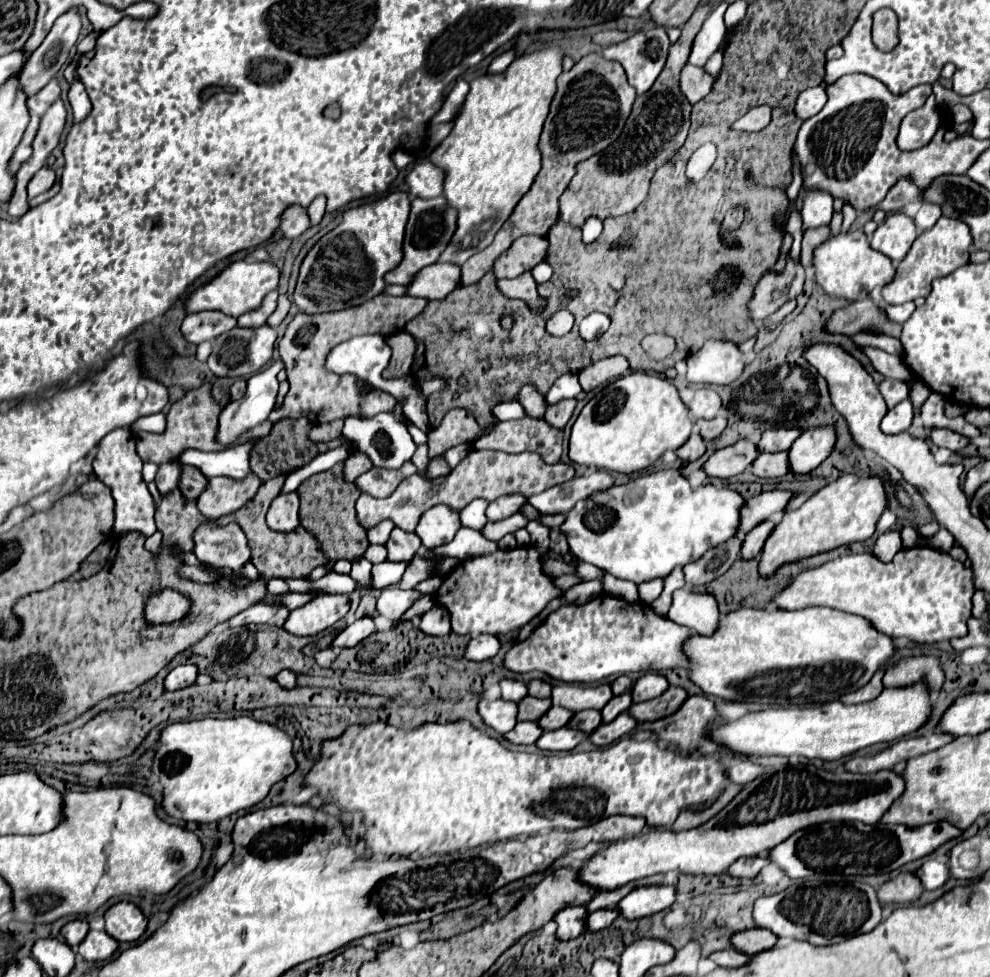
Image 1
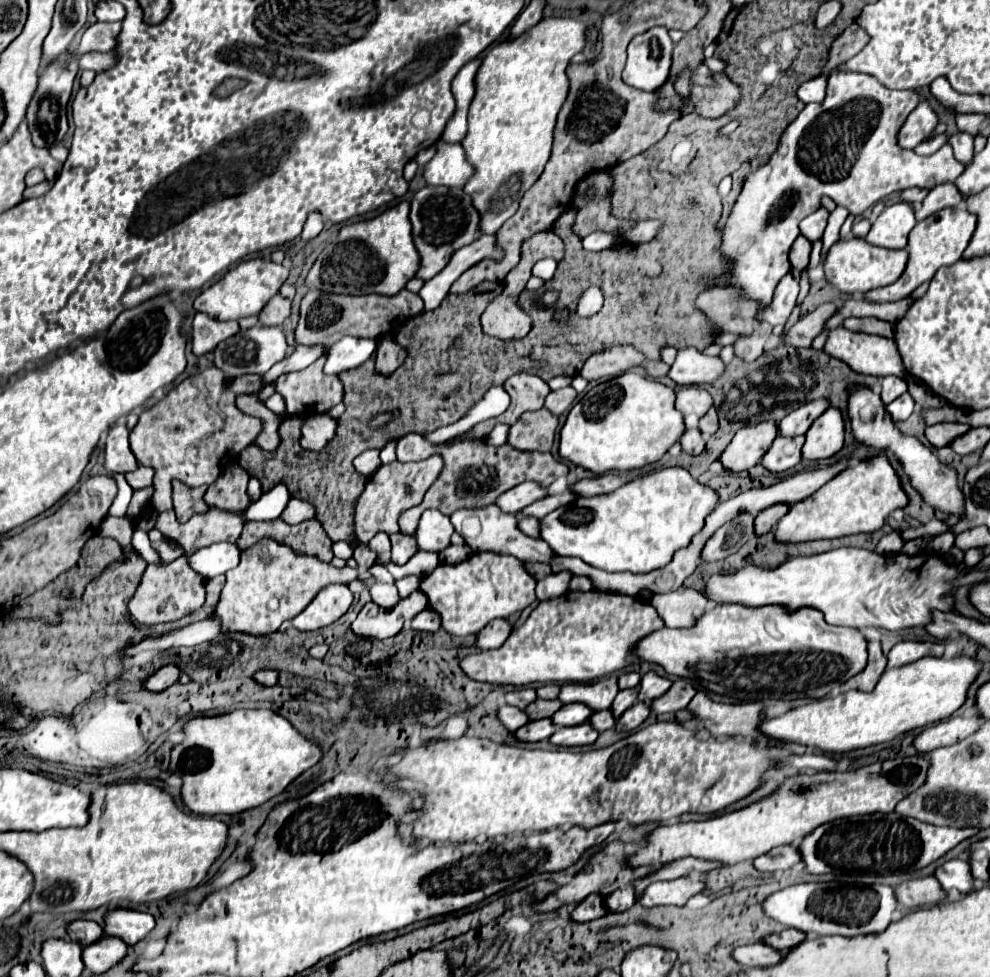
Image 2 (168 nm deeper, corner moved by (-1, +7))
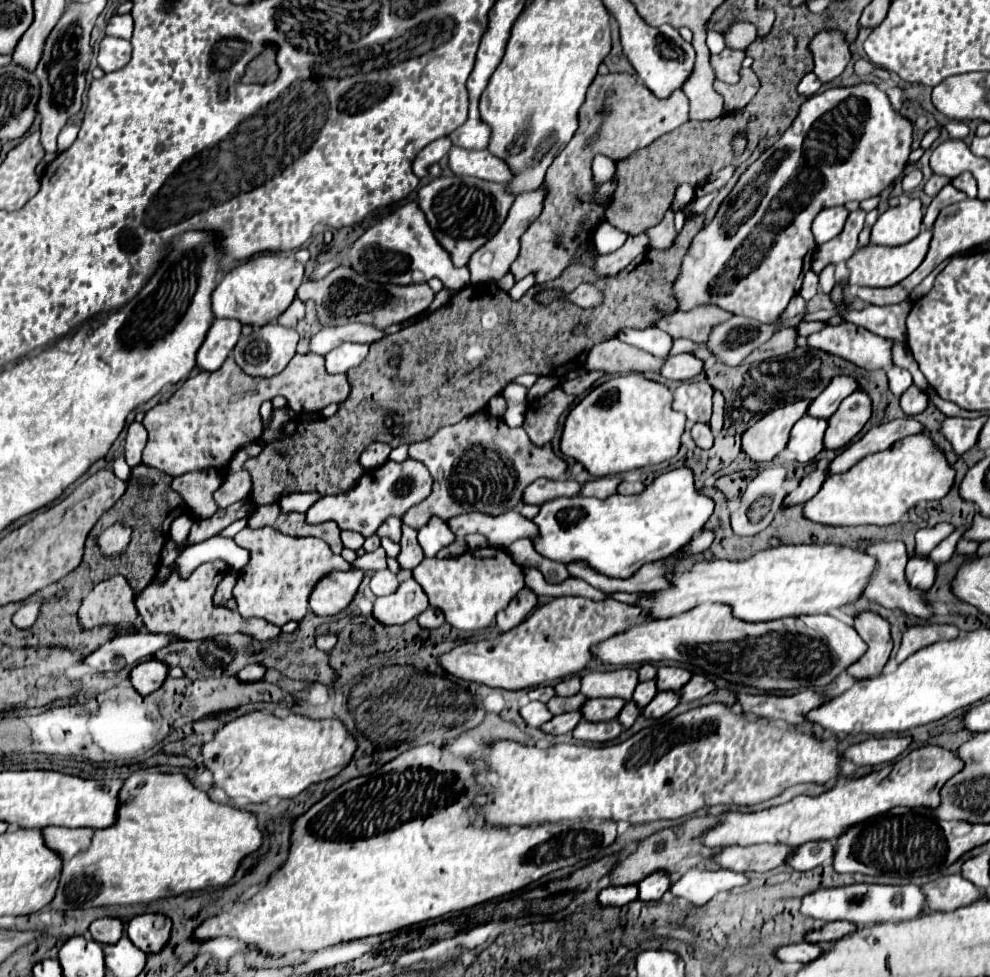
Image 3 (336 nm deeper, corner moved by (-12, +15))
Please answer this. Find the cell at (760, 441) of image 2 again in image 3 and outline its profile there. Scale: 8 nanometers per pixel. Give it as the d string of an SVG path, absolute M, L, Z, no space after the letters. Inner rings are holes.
M809 401L779 405L743 433L743 451L753 461L771 461L787 447L793 425L807 413Z

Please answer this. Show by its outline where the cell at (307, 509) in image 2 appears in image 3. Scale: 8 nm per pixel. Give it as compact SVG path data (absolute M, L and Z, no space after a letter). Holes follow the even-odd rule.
M415 459L397 463L397 461L387 461L385 465L365 471L357 485L349 489L349 493L341 495L329 495L317 501L309 511L307 511L307 521L309 523L325 523L325 521L335 521L339 529L349 529L357 531L363 537L371 537L379 525L389 517L403 517L407 509L413 505L421 503L429 493L431 493L433 479L427 471L427 467Z

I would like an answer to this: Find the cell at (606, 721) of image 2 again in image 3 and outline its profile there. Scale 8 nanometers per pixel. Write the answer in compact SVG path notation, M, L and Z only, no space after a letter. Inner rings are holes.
M629 701L625 707L623 707L623 711L619 713L619 721L621 721L621 725L625 727L625 729L629 729L635 721L637 721L637 717L641 715L641 711L639 711L639 707L633 703L633 701Z

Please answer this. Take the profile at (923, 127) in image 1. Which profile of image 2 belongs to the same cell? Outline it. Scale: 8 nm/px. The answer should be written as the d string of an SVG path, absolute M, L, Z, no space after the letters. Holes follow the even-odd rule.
M924 99L916 105L916 109L906 117L900 133L898 133L898 145L906 149L914 149L916 145L924 143L936 129L938 115L930 107L930 103Z

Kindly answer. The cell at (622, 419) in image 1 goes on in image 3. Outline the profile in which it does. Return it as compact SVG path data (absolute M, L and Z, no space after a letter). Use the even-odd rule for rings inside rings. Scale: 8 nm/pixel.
M619 375L595 387L575 405L563 425L559 449L579 461L593 477L615 475L645 465L657 465L677 455L685 431L685 415L671 409L673 393L641 375Z

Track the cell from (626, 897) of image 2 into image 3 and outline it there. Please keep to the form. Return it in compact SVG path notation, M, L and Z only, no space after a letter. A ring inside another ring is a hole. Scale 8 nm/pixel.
M667 871L653 873L637 885L639 887L639 899L641 901L659 901L663 897L663 893L669 889L669 885L671 885L671 877Z

